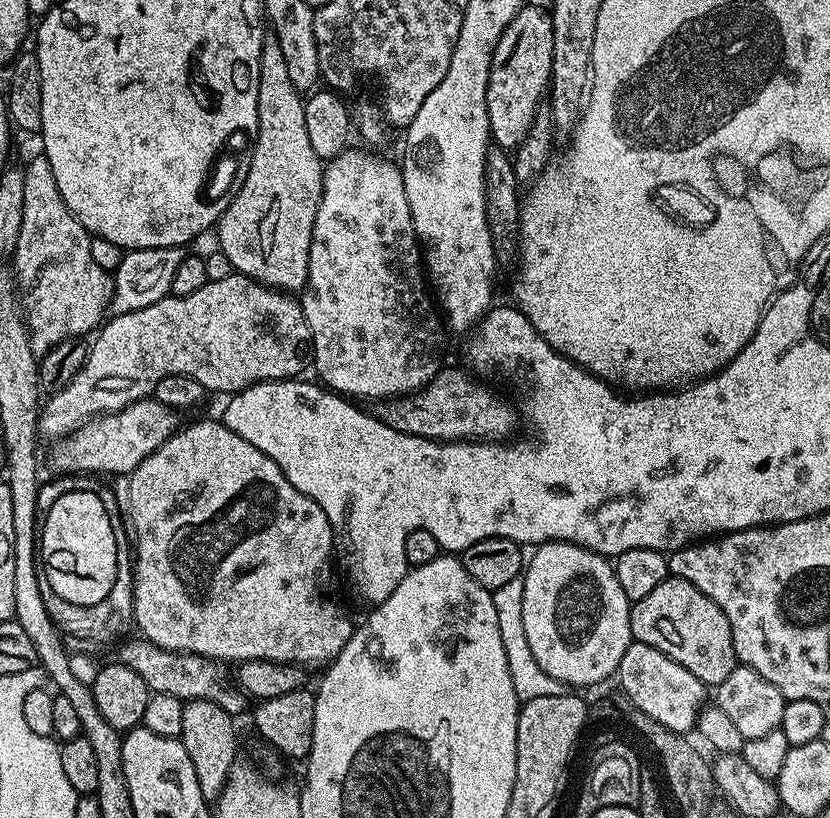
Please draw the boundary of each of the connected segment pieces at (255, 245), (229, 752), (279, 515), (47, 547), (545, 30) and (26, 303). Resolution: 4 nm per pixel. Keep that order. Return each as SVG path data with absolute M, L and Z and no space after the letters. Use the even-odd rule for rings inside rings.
M271 34L265 35L262 54L259 57L258 134L256 135L255 144L252 145L252 157L250 158L250 166L246 170L246 178L242 182L242 186L239 190L232 195L232 200L226 206L226 210L220 215L218 221L218 229L220 228L220 244L218 244L218 248L219 251L226 254L226 258L230 258L233 272L240 272L242 275L248 276L252 280L257 280L260 284L265 284L267 288L275 288L282 292L296 294L308 283L310 242L312 241L312 231L314 230L314 218L318 214L318 206L322 202L324 164L318 158L318 154L314 154L314 146L310 146L310 137L308 137L306 131L306 114L304 113L305 97L294 86L294 82L290 82L290 74L286 67L286 58L282 58L282 46L278 46L278 38L276 36Z
M213 700L187 701L182 712L182 730L178 739L182 742L182 746L186 746L186 754L190 754L190 762L194 762L194 775L198 777L198 787L202 790L202 798L209 802L219 800L232 767L238 763L236 728L232 725L232 720L233 717L226 710L219 708Z
M219 419L216 420L200 420L197 424L181 427L166 442L162 442L162 446L158 446L158 450L154 450L154 454L150 454L145 460L134 469L127 477L128 483L128 508L126 504L126 524L130 529L131 539L134 541L134 567L133 567L133 617L134 624L139 628L204 628L204 650L206 658L218 660L221 662L229 662L228 660L236 660L235 662L243 662L245 660L273 660L276 664L294 664L297 666L309 666L308 664L327 665L336 659L336 656L342 650L342 646L346 646L346 642L352 636L354 621L327 596L326 593L320 592L320 572L324 572L328 568L328 563L333 563L334 549L332 547L332 527L326 518L326 514L322 510L322 506L318 506L318 502L314 502L314 498L310 498L306 494L302 494L302 490L298 490L298 486L294 486L286 478L286 474L282 474L279 466L266 454L262 454L262 450L258 450L258 446L250 446L250 442L246 442L246 438L242 438L238 434L234 434L234 430L230 430Z
M64 490L59 494L60 497L49 506L48 513L45 516L43 513L38 535L44 540L44 549L38 555L48 556L48 565L50 566L48 576L51 576L52 584L55 584L56 590L60 592L61 596L67 596L68 600L80 600L81 603L88 604L88 600L100 600L100 596L104 596L104 592L108 592L108 584L112 584L112 540L115 537L113 527L110 526L110 517L106 512L106 506L103 505L99 491L68 493Z
M525 6L510 18L510 24L494 46L486 86L486 114L490 140L497 149L516 150L527 138L535 112L545 99L550 83L550 62L554 54L554 30L547 11Z
M36 154L24 169L24 202L22 202L22 234L18 234L15 252L11 253L10 264L16 277L16 290L25 324L28 325L28 341L37 358L43 358L58 342L75 336L84 338L101 327L112 300L113 273L102 270L90 255L92 236L70 214L62 194L58 194L58 182L54 182L54 170L43 154Z

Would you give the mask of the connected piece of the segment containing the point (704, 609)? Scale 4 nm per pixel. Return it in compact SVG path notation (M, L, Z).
M669 575L668 579L658 582L658 586L654 586L654 590L646 594L646 598L632 604L630 630L635 643L654 646L654 650L662 650L662 654L674 658L678 666L686 666L686 670L690 670L690 674L694 674L694 678L701 680L705 686L726 682L726 678L730 678L730 674L738 667L734 638L726 614L722 614L720 607L710 598L706 598L706 594L698 590L698 586L677 576Z

